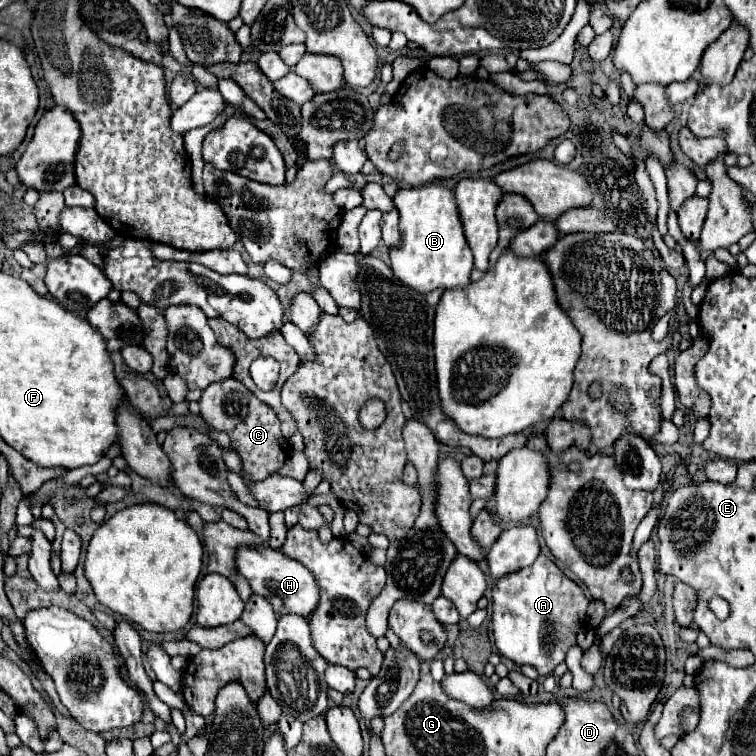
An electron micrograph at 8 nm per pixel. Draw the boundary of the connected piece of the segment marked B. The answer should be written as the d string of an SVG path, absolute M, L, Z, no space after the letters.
M427 184L419 188L400 188L393 196L399 208L401 220L401 246L389 248L389 260L393 274L411 290L419 294L429 294L437 288L441 290L461 290L471 284L473 256L467 248L463 228L459 226L459 216L453 200L453 190L439 184Z

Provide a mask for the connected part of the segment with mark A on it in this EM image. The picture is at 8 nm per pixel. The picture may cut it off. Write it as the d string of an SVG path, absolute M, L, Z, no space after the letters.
M541 554L531 566L497 580L491 616L495 644L515 664L529 664L539 676L549 676L557 664L565 662L567 650L577 644L577 634L587 622L587 604L583 590Z

